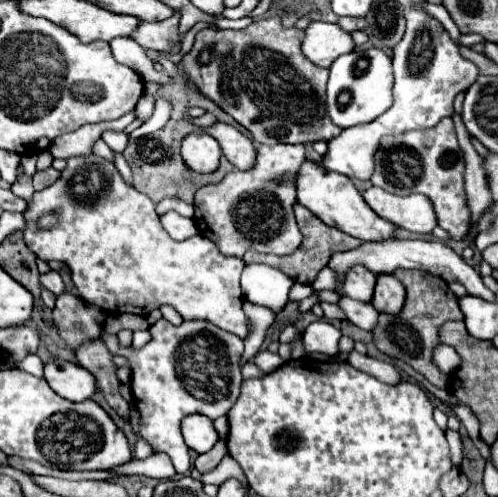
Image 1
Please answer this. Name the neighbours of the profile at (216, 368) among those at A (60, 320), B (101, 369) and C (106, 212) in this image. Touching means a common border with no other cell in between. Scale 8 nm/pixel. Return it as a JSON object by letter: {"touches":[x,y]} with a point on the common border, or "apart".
{"A":{"touches":[99,327]},"B":{"touches":[106,346]},"C":{"touches":[216,327]}}

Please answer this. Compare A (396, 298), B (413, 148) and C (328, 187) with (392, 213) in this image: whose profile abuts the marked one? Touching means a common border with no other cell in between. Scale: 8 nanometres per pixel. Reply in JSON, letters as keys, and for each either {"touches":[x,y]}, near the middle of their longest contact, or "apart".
{"A":"apart","B":{"touches":[407,195]},"C":{"touches":[376,213]}}

